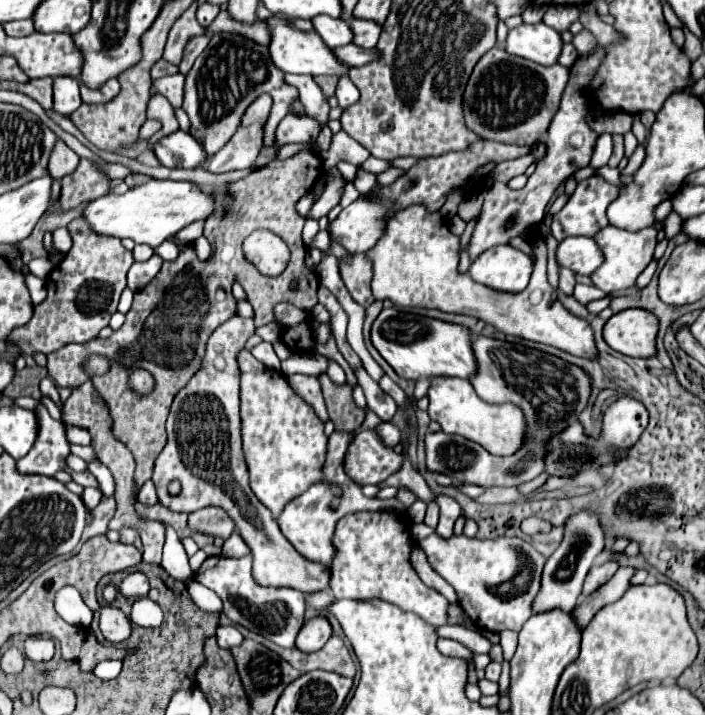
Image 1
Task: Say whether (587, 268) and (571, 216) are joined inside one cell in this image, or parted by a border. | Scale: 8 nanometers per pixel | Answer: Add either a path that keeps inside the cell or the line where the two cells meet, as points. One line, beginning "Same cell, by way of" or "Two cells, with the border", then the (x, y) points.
Two cells, with the border (559, 242), (562, 242), (564, 239), (567, 239), (571, 236), (584, 236), (594, 238)

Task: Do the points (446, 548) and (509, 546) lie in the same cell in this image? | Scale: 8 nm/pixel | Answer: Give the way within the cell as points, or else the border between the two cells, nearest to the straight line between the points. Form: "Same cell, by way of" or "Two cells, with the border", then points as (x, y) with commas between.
Same cell, by way of (479, 553)

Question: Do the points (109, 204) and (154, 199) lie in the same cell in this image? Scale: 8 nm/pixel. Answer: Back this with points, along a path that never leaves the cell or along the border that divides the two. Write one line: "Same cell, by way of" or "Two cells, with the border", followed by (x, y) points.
Same cell, by way of (132, 208)

